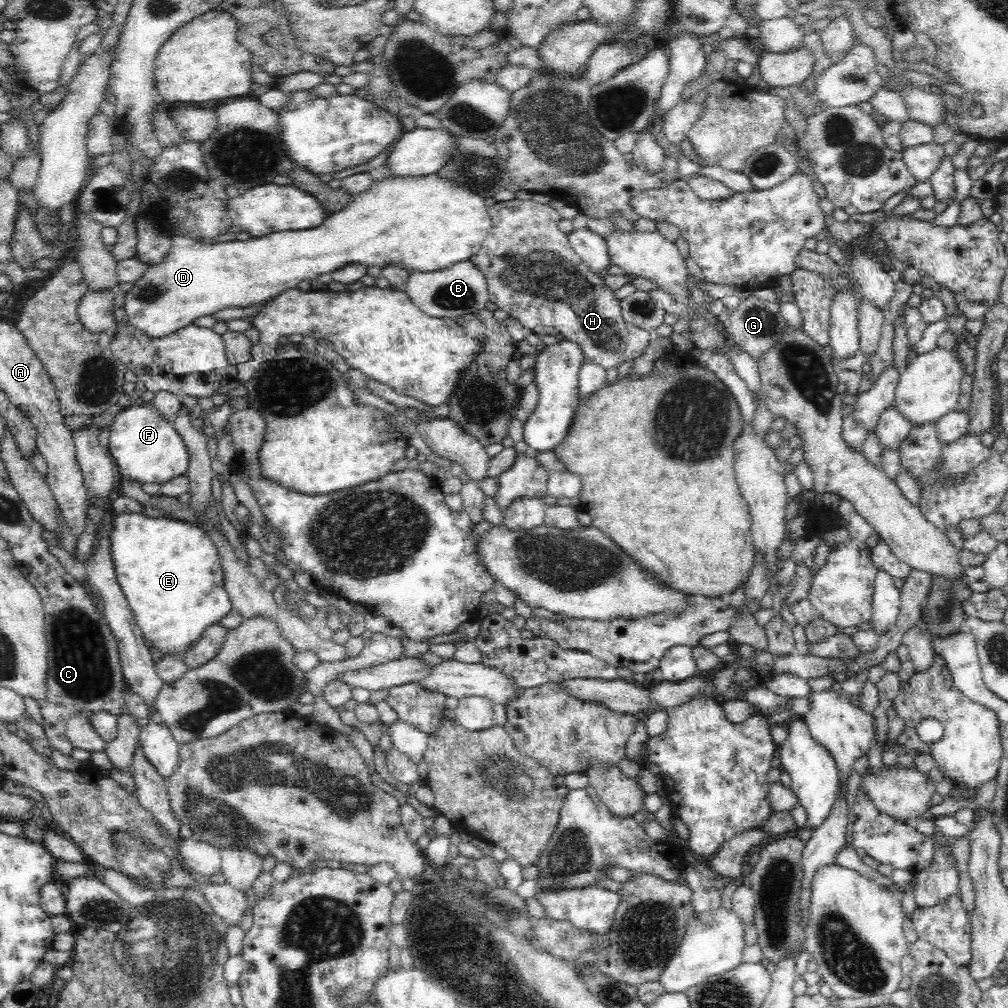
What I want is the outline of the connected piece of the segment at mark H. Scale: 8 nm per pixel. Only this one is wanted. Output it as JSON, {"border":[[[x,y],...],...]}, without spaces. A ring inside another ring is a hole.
{"border":[[[511,199],[498,201],[489,208],[492,228],[478,250],[476,256],[469,258],[482,272],[487,280],[490,300],[504,310],[508,316],[516,318],[524,328],[536,326],[552,326],[562,332],[566,339],[578,343],[584,351],[585,361],[598,364],[606,370],[617,368],[621,371],[639,359],[651,340],[651,332],[630,324],[621,315],[620,301],[614,291],[604,285],[602,274],[592,269],[576,254],[567,234],[564,234],[558,223],[562,216],[549,204],[541,204],[530,200]],[[526,293],[534,298],[544,298],[556,304],[566,304],[566,308],[526,308]]]}

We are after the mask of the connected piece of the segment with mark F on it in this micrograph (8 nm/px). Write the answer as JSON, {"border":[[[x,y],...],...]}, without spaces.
{"border":[[[139,405],[123,408],[110,427],[109,456],[116,462],[120,477],[138,483],[168,482],[174,477],[186,475],[190,455],[188,449],[171,424],[156,408]]]}

